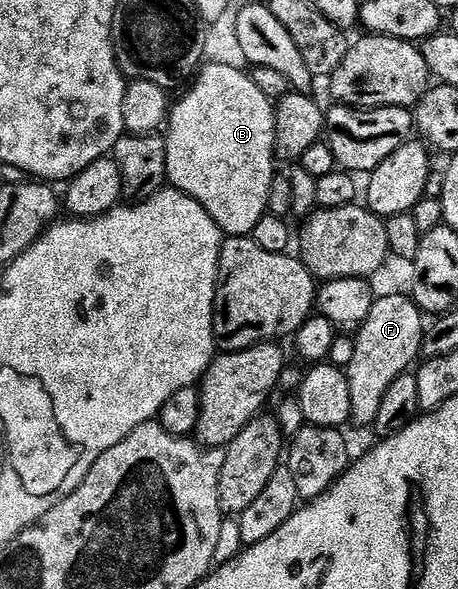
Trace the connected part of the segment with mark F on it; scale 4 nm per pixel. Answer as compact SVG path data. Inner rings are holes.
M406 293L375 300L369 318L355 334L353 358L345 368L353 424L367 427L374 425L377 411L381 408L381 399L393 380L408 371L414 365L413 360L420 357L425 331L422 319L423 313Z

